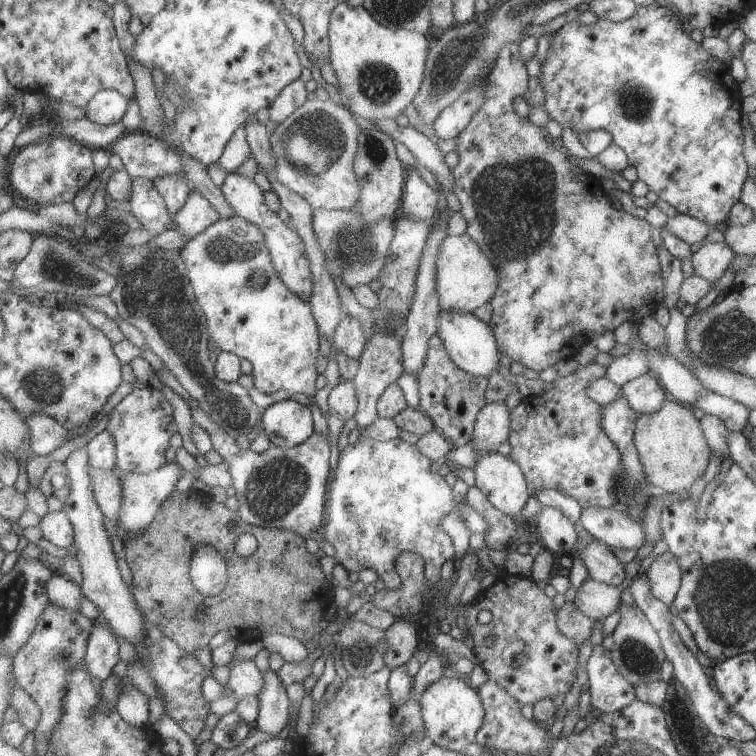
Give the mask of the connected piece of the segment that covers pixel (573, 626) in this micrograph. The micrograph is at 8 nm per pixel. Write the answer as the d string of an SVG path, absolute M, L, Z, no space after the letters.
M566 601L562 608L556 609L556 624L560 632L567 636L578 646L580 646L590 638L596 621L588 618L577 606L575 602Z

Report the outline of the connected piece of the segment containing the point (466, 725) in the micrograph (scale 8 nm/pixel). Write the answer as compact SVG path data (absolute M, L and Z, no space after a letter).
M456 676L453 678L444 677L438 684L432 684L424 694L423 714L427 722L427 736L430 744L436 744L454 752L462 753L472 743L478 743L478 734L482 726L486 724L488 710L484 704L481 691L468 682L465 677Z

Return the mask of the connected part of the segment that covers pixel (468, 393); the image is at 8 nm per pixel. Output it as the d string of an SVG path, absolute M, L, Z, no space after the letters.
M436 334L436 336L433 336L430 341L428 362L426 368L424 368L424 370L418 375L418 381L420 396L422 397L420 408L432 417L432 420L436 422L437 428L448 436L454 447L464 446L474 441L478 417L489 403L487 392L490 388L490 378L484 378L484 376L478 377L476 374L472 374L467 370L460 368L460 366L454 362L442 336Z

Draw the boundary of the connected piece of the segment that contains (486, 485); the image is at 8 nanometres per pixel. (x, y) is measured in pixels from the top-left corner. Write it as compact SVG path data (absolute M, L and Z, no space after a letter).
M490 452L486 458L480 458L474 470L476 486L490 497L500 512L519 520L531 497L521 465L509 456Z

